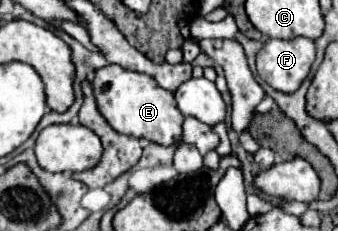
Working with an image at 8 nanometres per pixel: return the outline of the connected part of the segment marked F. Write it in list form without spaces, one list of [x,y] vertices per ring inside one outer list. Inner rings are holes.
[[[310,38],[268,40],[256,56],[258,76],[280,92],[296,92],[314,62],[314,42]]]

